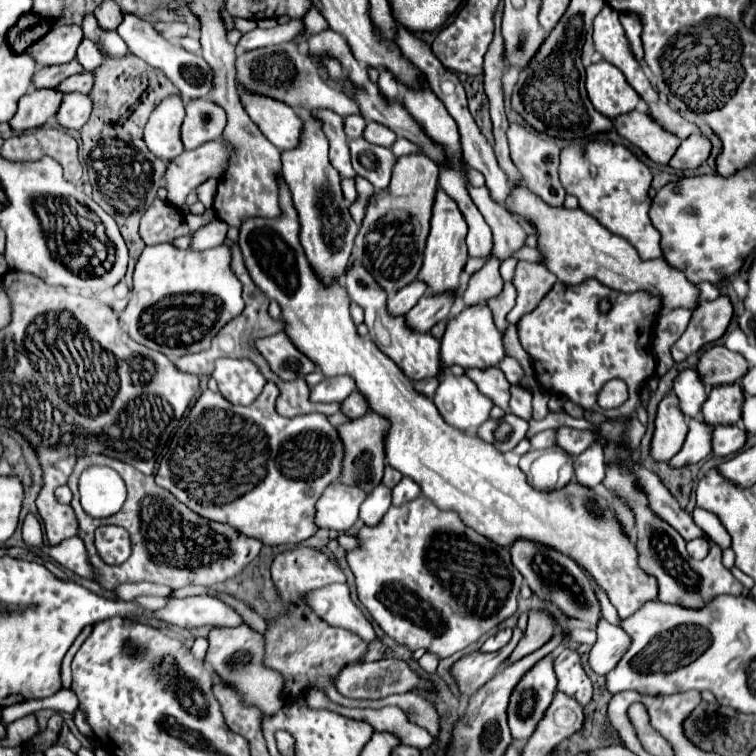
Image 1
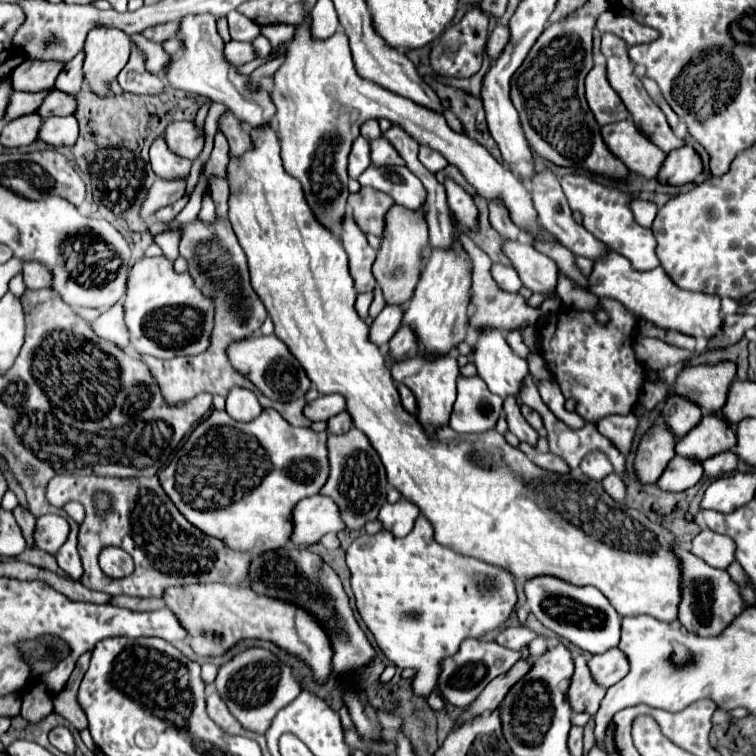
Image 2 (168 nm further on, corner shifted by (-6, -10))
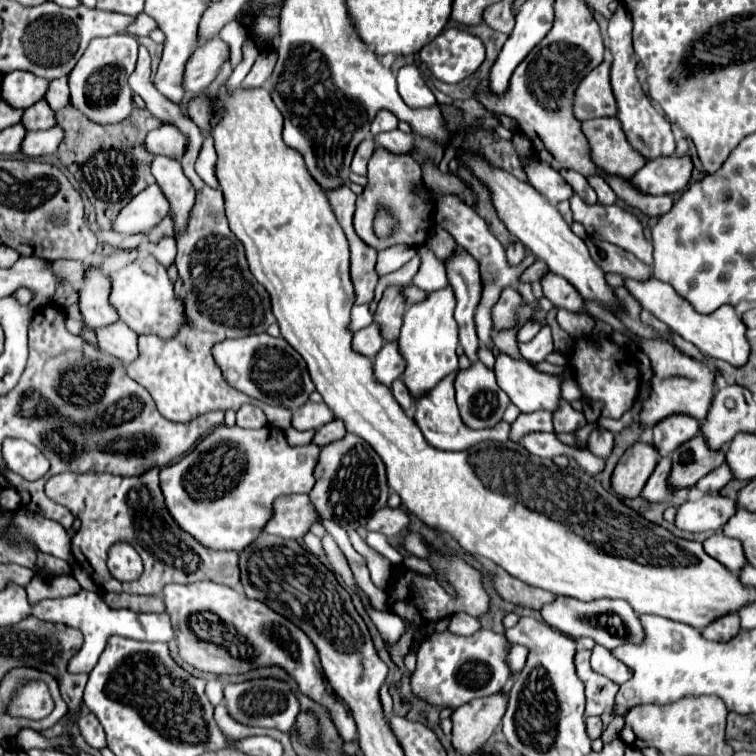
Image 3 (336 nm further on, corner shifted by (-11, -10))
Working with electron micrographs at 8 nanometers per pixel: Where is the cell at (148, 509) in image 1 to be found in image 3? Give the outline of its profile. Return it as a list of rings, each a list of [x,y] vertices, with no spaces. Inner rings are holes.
[[[152,468],[152,470],[144,472],[142,476],[132,476],[132,478],[112,476],[112,474],[96,474],[96,472],[88,472],[88,474],[64,472],[64,474],[52,476],[46,482],[46,496],[52,498],[56,504],[66,506],[74,516],[80,516],[80,520],[82,520],[80,530],[72,538],[74,560],[78,564],[82,564],[84,568],[90,568],[92,580],[96,582],[96,586],[102,592],[128,592],[128,594],[156,594],[156,596],[160,596],[162,588],[170,582],[190,584],[190,582],[198,582],[198,580],[212,580],[218,584],[226,584],[230,588],[240,588],[238,554],[226,552],[226,550],[210,550],[210,548],[202,546],[196,538],[186,534],[176,524],[176,520],[172,518],[172,514],[166,508],[164,494],[162,494],[160,482],[158,482],[158,472],[160,472],[158,468]],[[116,542],[126,542],[126,544],[134,546],[134,550],[142,556],[144,572],[138,580],[120,582],[120,580],[114,580],[110,576],[108,566],[106,566],[106,554],[108,554],[110,546],[114,546]]]

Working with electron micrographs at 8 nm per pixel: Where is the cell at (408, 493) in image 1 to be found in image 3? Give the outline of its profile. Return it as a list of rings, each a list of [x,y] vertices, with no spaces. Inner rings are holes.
[[[384,506],[382,510],[378,510],[368,520],[366,530],[376,530],[376,532],[382,532],[384,536],[392,538],[392,536],[398,536],[404,530],[408,530],[408,526],[410,526],[410,516],[408,516],[408,512],[404,508]]]

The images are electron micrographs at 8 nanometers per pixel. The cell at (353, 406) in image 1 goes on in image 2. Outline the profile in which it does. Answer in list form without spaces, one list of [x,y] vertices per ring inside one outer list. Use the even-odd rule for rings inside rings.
[[[339,412],[337,416],[327,420],[329,434],[345,434],[349,428],[351,428],[351,416],[347,412]]]

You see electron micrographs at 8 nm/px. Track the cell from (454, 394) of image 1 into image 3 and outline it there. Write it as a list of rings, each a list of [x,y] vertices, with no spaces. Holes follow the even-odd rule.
[[[474,362],[468,370],[458,370],[454,386],[460,418],[468,428],[494,428],[502,420],[510,398],[496,386],[494,370]]]

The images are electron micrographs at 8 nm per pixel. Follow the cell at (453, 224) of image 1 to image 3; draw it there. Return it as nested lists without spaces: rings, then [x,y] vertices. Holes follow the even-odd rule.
[[[452,286],[430,292],[426,300],[412,304],[404,314],[404,324],[400,332],[400,352],[406,360],[406,370],[402,374],[404,384],[412,396],[420,396],[434,388],[444,376],[458,370],[458,326],[454,320],[456,298]]]

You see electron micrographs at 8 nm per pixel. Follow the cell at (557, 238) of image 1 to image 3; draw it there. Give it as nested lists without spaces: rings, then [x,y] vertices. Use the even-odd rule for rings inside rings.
[[[624,278],[624,286],[642,304],[644,310],[652,312],[658,320],[662,320],[672,332],[680,334],[684,340],[698,346],[706,356],[726,360],[734,366],[746,364],[750,354],[750,344],[746,340],[746,326],[732,306],[720,306],[712,314],[700,314],[692,308],[688,300],[684,300],[676,290],[672,290],[672,286],[668,286],[666,282],[660,282],[658,278],[648,278],[646,282]]]

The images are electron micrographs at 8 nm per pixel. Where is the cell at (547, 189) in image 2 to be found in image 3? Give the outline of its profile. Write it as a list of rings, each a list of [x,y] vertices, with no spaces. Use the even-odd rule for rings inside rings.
[[[584,238],[584,242],[592,254],[592,260],[604,268],[604,272],[616,272],[634,280],[650,278],[650,266],[640,264],[640,260],[630,252],[612,246],[610,242],[598,242],[594,238]]]

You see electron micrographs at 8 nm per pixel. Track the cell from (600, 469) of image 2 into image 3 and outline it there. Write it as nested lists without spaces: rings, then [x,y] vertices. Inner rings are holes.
[[[604,428],[594,430],[588,438],[588,450],[592,450],[592,454],[598,456],[598,458],[608,460],[608,456],[614,450],[614,436]]]

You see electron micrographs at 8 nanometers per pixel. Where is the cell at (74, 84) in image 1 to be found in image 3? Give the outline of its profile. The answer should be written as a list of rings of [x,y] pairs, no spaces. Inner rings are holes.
[[[40,100],[24,110],[22,124],[26,126],[26,130],[46,130],[56,124],[56,114],[46,100]]]

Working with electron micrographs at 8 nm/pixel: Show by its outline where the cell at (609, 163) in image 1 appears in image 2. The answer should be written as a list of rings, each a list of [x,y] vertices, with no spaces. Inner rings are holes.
[[[569,174],[561,178],[561,188],[567,196],[567,202],[571,210],[577,210],[583,214],[583,226],[601,242],[605,242],[613,252],[625,256],[635,270],[651,270],[659,266],[659,260],[655,256],[655,238],[649,228],[643,228],[635,222],[629,204],[629,196],[615,190],[601,186],[593,182],[589,176],[581,174]]]

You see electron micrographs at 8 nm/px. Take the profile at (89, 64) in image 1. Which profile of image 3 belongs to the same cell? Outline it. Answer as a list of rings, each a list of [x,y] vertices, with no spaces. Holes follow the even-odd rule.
[[[68,76],[64,78],[56,78],[50,82],[48,94],[46,94],[48,104],[52,106],[52,110],[60,110],[64,106],[70,104],[70,90],[68,90]]]

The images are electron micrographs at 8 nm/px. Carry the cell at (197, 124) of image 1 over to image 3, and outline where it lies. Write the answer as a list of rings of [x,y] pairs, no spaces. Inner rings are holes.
[[[162,124],[160,128],[152,130],[146,138],[146,150],[150,154],[164,154],[168,158],[182,158],[188,148],[188,136],[172,124]]]

